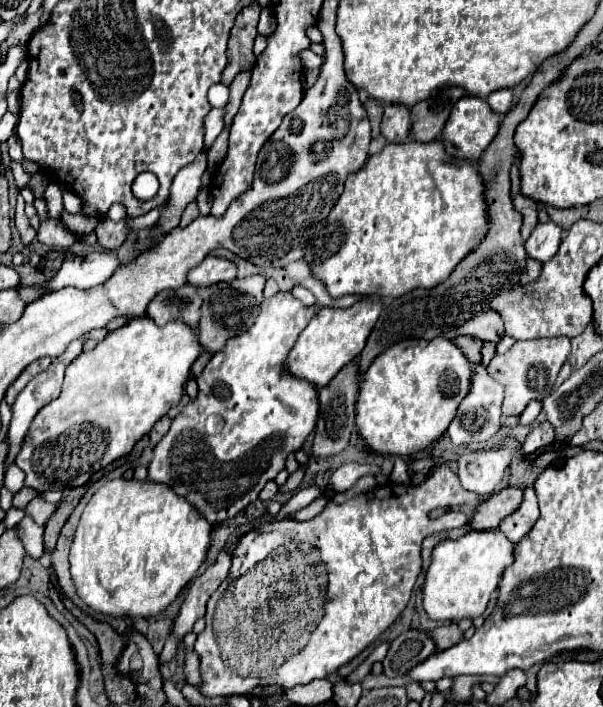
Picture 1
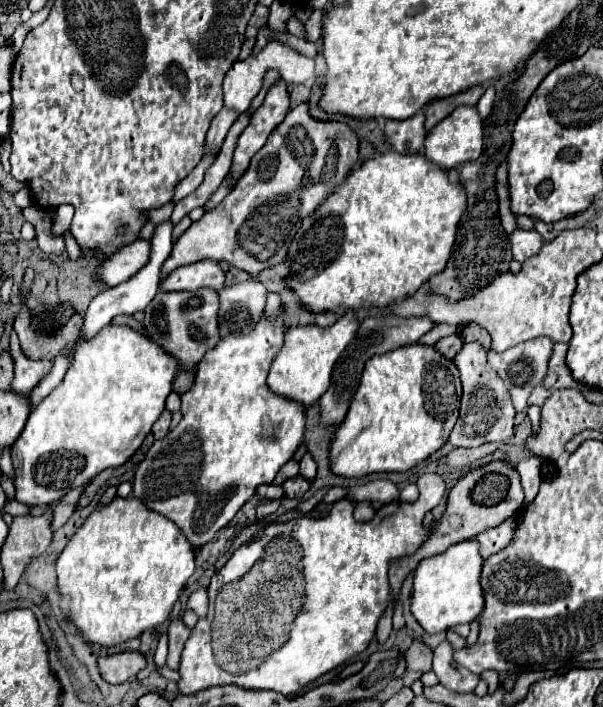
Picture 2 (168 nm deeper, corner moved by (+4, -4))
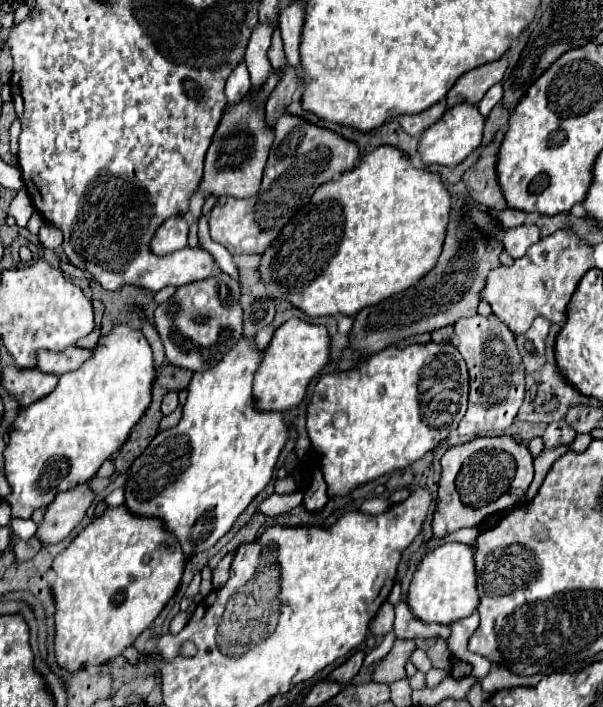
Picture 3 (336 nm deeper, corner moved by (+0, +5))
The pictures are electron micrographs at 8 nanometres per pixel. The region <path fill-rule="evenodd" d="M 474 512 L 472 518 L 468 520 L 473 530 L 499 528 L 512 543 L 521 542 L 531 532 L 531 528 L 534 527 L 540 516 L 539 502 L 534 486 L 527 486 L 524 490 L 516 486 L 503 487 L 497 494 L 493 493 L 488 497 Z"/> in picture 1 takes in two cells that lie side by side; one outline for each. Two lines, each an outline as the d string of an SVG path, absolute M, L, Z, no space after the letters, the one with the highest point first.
M503 487L499 492L493 493L474 512L468 520L473 530L486 530L499 528L501 521L508 515L513 515L524 500L524 490L519 487Z
M527 486L524 489L523 503L513 515L508 515L501 521L499 529L512 543L519 543L531 532L539 516L539 502L534 486Z

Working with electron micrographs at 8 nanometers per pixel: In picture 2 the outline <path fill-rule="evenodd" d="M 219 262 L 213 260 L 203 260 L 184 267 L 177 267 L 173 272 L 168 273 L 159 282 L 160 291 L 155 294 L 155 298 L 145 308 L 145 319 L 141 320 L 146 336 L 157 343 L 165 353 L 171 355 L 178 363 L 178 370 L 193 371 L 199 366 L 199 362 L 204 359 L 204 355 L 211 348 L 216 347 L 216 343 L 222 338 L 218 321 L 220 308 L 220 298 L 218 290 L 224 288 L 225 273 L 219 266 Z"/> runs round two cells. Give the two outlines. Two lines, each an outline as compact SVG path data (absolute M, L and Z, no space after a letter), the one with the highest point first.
M203 260L184 267L177 267L173 272L161 278L159 288L163 291L198 291L211 288L222 290L225 283L225 273L219 262Z
M216 289L171 292L160 290L143 310L145 319L141 322L146 336L176 360L178 370L196 372L204 355L215 348L222 338L218 321L219 308L220 298Z

